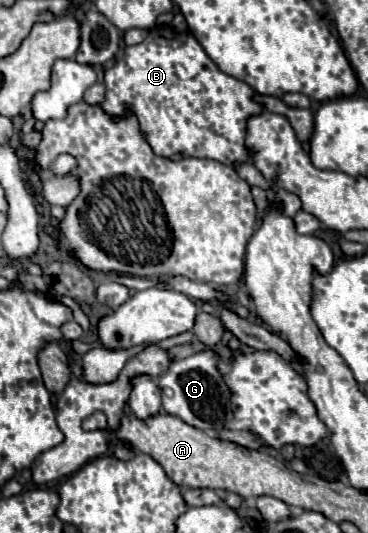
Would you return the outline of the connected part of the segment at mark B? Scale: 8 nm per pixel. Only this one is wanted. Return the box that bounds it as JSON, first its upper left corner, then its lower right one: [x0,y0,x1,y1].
[102,26,264,166]

